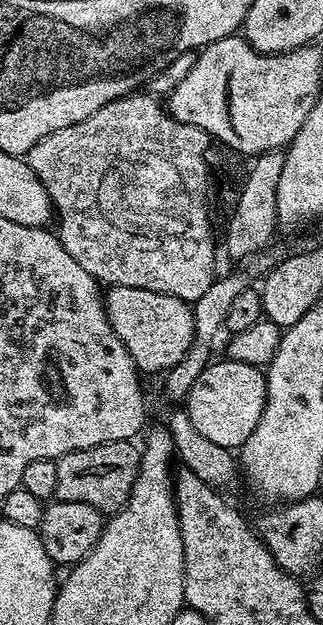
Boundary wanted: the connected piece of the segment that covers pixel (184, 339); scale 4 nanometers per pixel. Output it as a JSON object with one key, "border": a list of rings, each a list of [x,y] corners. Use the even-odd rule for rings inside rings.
{"border":[[[111,285],[105,291],[105,308],[111,328],[118,334],[141,373],[167,372],[184,358],[192,344],[195,335],[193,307],[173,295]]]}

